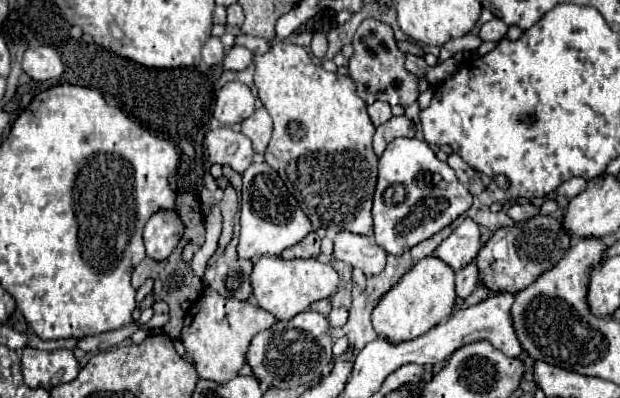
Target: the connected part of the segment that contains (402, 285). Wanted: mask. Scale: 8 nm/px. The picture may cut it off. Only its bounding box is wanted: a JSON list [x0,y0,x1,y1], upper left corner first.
[372,255,456,343]

